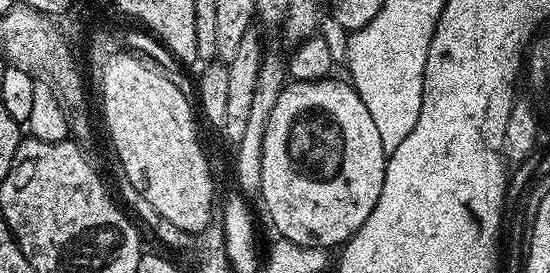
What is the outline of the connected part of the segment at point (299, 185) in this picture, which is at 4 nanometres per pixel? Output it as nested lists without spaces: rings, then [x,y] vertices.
[[[326,79],[324,81],[298,81],[296,83],[286,84],[278,96],[274,110],[271,111],[270,122],[267,123],[267,131],[263,139],[262,159],[263,175],[262,185],[259,190],[259,196],[265,200],[265,209],[269,212],[269,217],[273,220],[273,225],[278,230],[280,236],[286,237],[291,243],[306,245],[312,249],[332,250],[332,245],[336,247],[344,246],[345,242],[357,232],[357,228],[365,222],[367,215],[375,207],[379,195],[383,191],[383,179],[385,178],[385,163],[387,154],[383,147],[383,142],[379,140],[379,131],[375,127],[378,118],[371,116],[367,107],[363,107],[363,99],[353,88],[352,84],[341,81]]]

